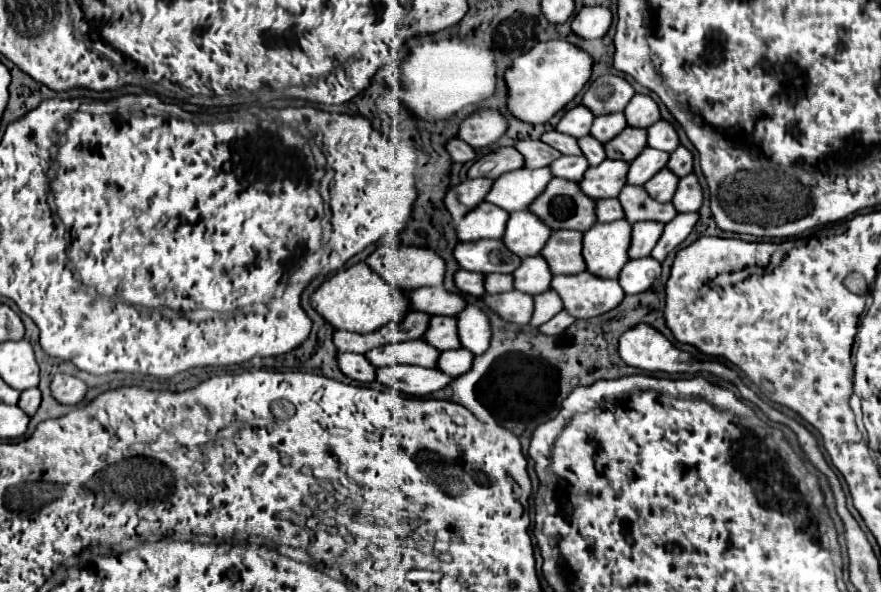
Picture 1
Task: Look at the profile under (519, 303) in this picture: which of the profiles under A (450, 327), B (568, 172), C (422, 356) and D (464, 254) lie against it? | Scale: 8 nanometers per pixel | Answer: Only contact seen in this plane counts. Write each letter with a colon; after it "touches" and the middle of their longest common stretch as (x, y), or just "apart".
A: apart
B: apart
C: apart
D: apart

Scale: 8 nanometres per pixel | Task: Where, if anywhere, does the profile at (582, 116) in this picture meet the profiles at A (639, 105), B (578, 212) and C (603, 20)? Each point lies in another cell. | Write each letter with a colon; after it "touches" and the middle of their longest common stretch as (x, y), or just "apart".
A: apart
B: apart
C: apart

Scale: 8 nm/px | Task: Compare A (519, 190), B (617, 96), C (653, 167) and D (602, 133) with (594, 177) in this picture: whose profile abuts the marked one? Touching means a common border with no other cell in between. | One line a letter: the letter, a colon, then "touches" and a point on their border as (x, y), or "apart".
A: apart
B: apart
C: touches (626, 173)
D: apart

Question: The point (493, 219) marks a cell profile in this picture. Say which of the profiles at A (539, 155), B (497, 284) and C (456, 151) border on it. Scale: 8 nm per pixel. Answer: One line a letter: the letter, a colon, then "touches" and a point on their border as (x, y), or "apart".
A: apart
B: apart
C: apart

